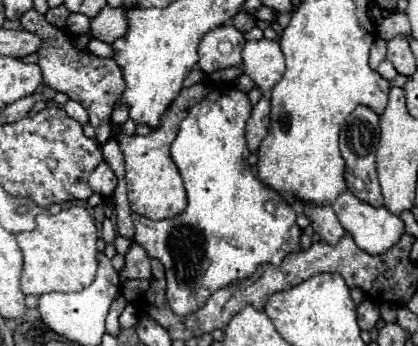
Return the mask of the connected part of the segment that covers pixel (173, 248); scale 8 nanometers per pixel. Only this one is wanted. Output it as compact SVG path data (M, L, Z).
M239 89L211 91L203 101L189 109L189 115L181 121L179 133L171 145L171 157L185 183L189 205L183 213L163 221L151 221L139 213L133 213L135 243L139 243L149 257L159 259L165 265L167 275L167 301L177 315L195 313L201 309L217 289L235 281L247 279L261 263L279 265L291 251L301 251L301 229L295 223L295 209L277 191L267 187L259 177L251 173L247 163L249 149L245 141L245 123L251 115L251 103L247 93Z

